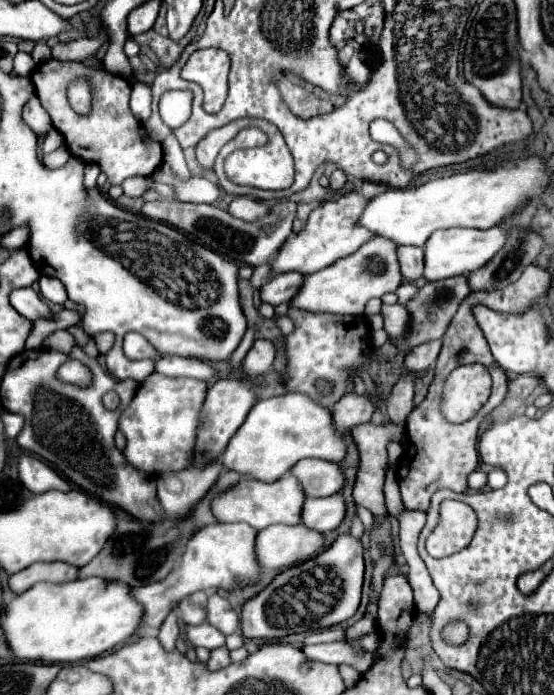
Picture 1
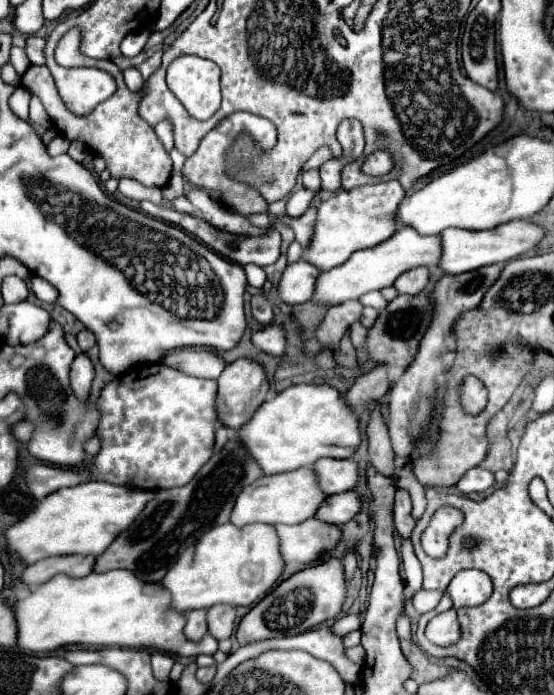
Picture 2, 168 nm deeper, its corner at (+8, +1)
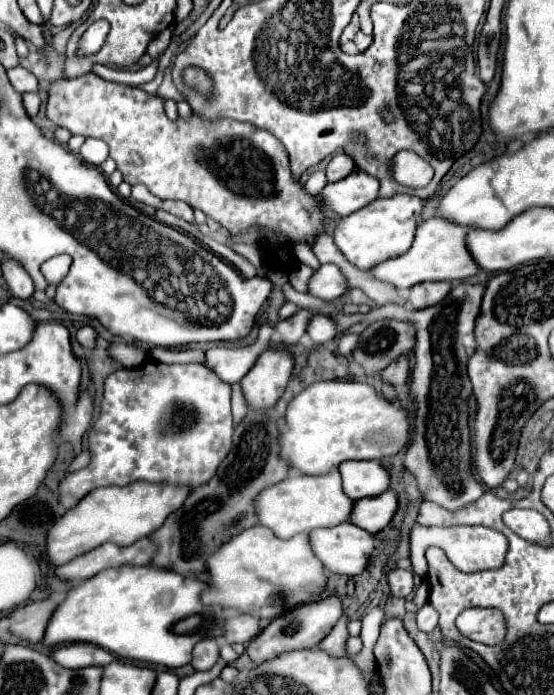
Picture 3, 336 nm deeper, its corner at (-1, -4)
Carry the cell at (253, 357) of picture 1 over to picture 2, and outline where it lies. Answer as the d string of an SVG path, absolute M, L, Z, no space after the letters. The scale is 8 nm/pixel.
M280 322L264 326L262 330L252 334L252 344L256 348L264 350L266 354L282 356L284 348L286 348L286 330L284 330L284 326Z

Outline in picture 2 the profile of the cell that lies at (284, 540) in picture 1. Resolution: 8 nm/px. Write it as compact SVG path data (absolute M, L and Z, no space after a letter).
M306 520L296 526L276 526L280 536L280 548L286 564L312 564L320 560L322 554L332 552L342 540L340 526L322 522L322 520Z

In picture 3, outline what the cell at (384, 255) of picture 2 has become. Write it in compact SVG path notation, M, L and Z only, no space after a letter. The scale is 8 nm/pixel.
M431 217L427 221L423 221L417 227L415 233L415 241L411 245L411 249L399 257L393 257L389 261L381 261L375 267L369 269L369 273L383 281L389 283L397 289L407 289L413 287L417 283L423 281L453 281L453 279L467 279L471 275L475 275L479 271L479 267L471 261L471 255L467 251L465 245L465 235L469 229L461 227L461 225L453 225L451 221L439 219L439 217Z

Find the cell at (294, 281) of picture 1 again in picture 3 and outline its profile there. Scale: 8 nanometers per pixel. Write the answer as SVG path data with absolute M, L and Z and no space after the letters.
M321 265L309 279L309 289L307 293L323 299L323 301L333 301L341 297L347 291L345 277L341 275L337 265Z

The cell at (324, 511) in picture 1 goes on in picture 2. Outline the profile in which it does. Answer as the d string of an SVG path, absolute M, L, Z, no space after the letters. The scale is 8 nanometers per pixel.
M350 490L350 492L328 496L320 506L320 512L316 514L316 518L322 522L344 526L360 512L360 508L362 508L362 496Z

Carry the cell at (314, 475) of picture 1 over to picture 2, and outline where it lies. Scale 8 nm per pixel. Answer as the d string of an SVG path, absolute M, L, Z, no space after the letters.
M322 458L314 464L314 470L320 476L320 488L330 496L330 490L352 490L360 480L358 464L350 458L336 460L336 458Z

